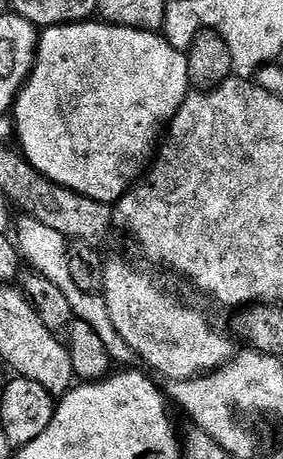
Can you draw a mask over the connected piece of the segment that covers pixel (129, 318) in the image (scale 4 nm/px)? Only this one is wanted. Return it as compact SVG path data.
M111 260L101 268L101 295L108 310L108 316L112 320L113 330L121 339L133 349L140 361L144 360L155 372L163 375L164 381L189 380L204 373L213 372L221 367L233 355L233 340L230 335L222 336L215 332L213 325L207 321L203 312L166 296L149 277L143 272L138 272L131 264L123 260Z

